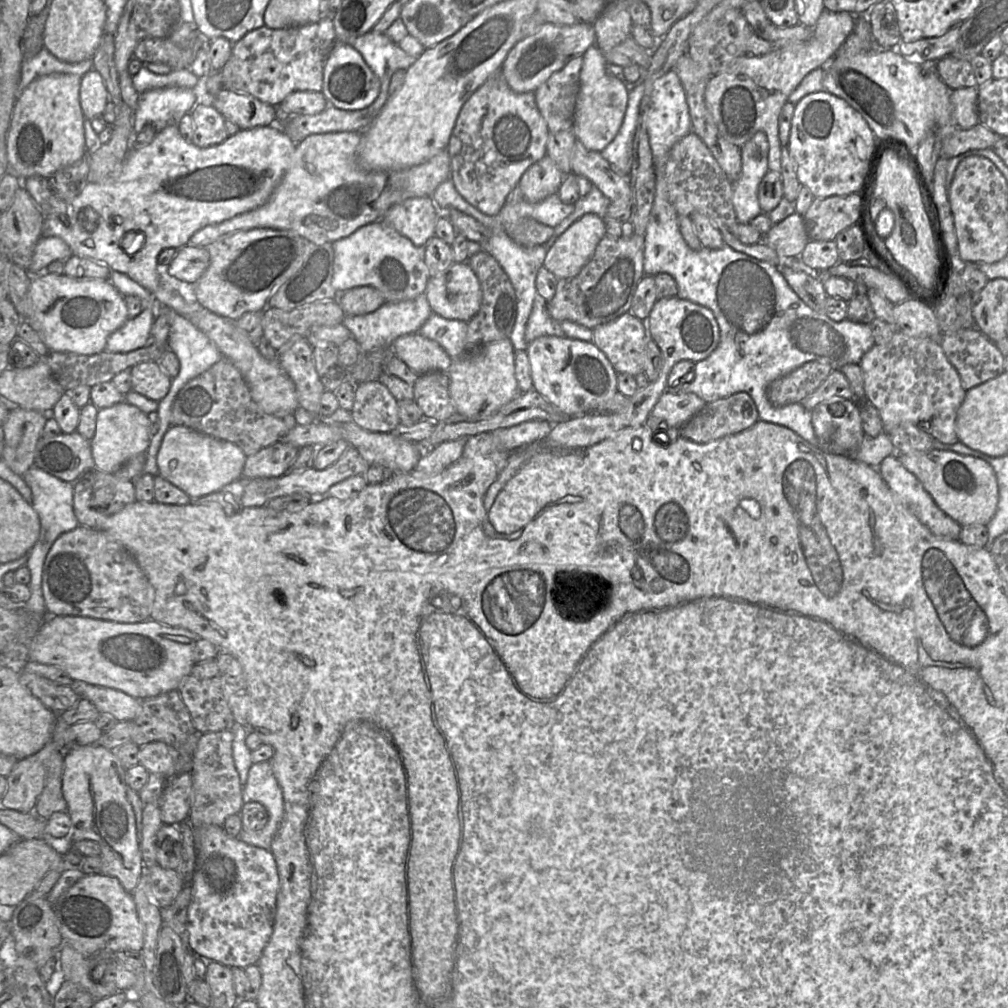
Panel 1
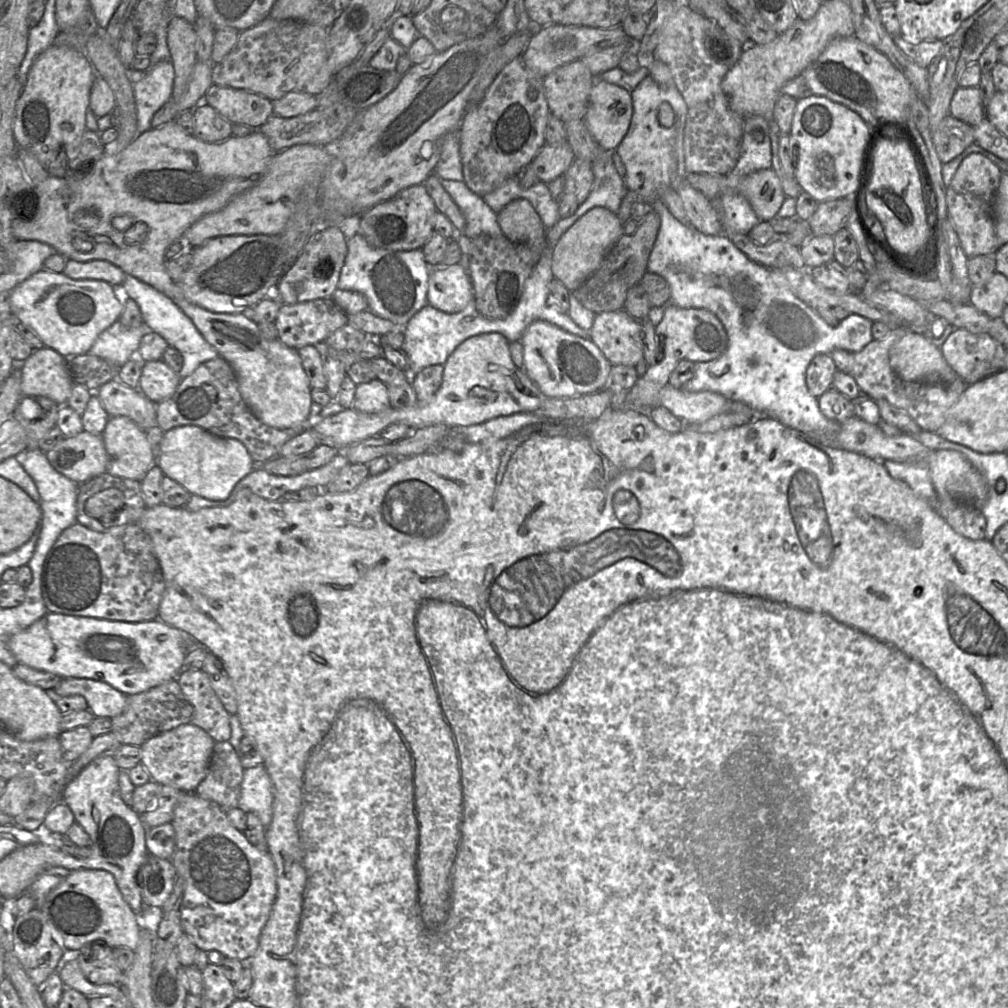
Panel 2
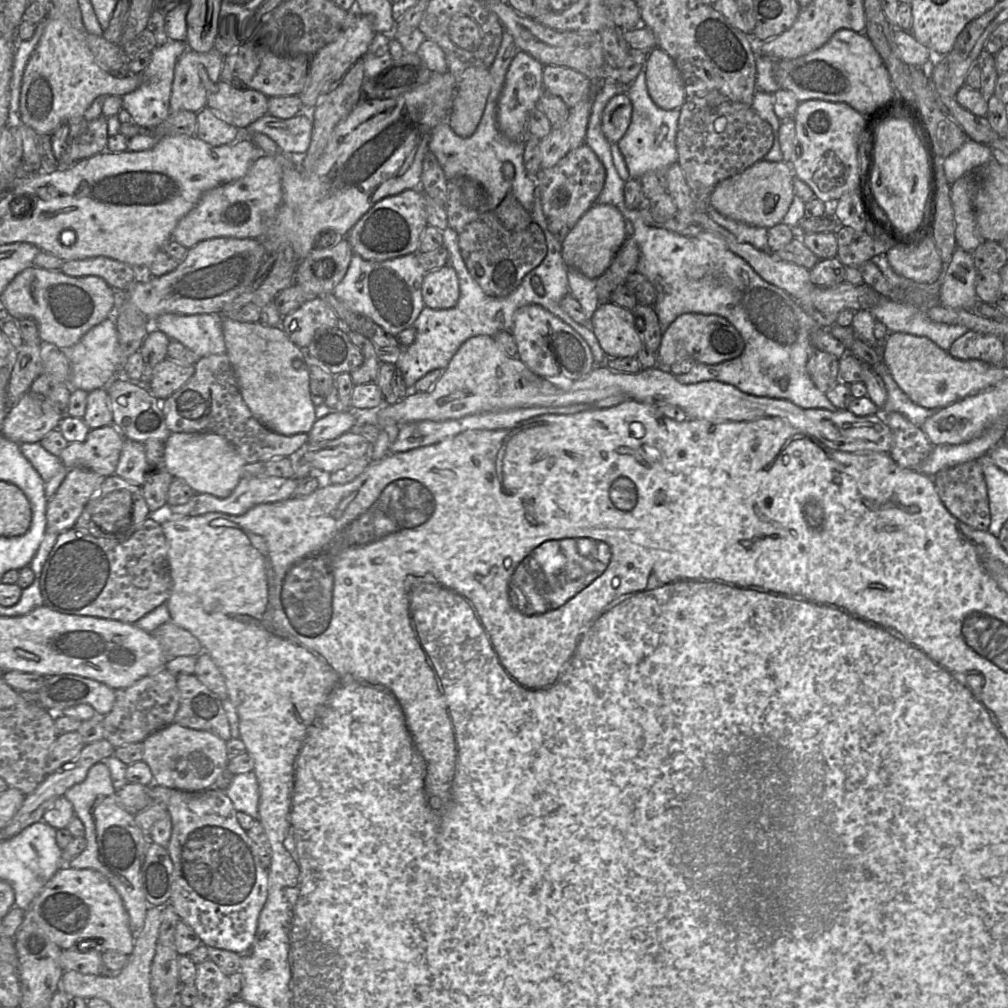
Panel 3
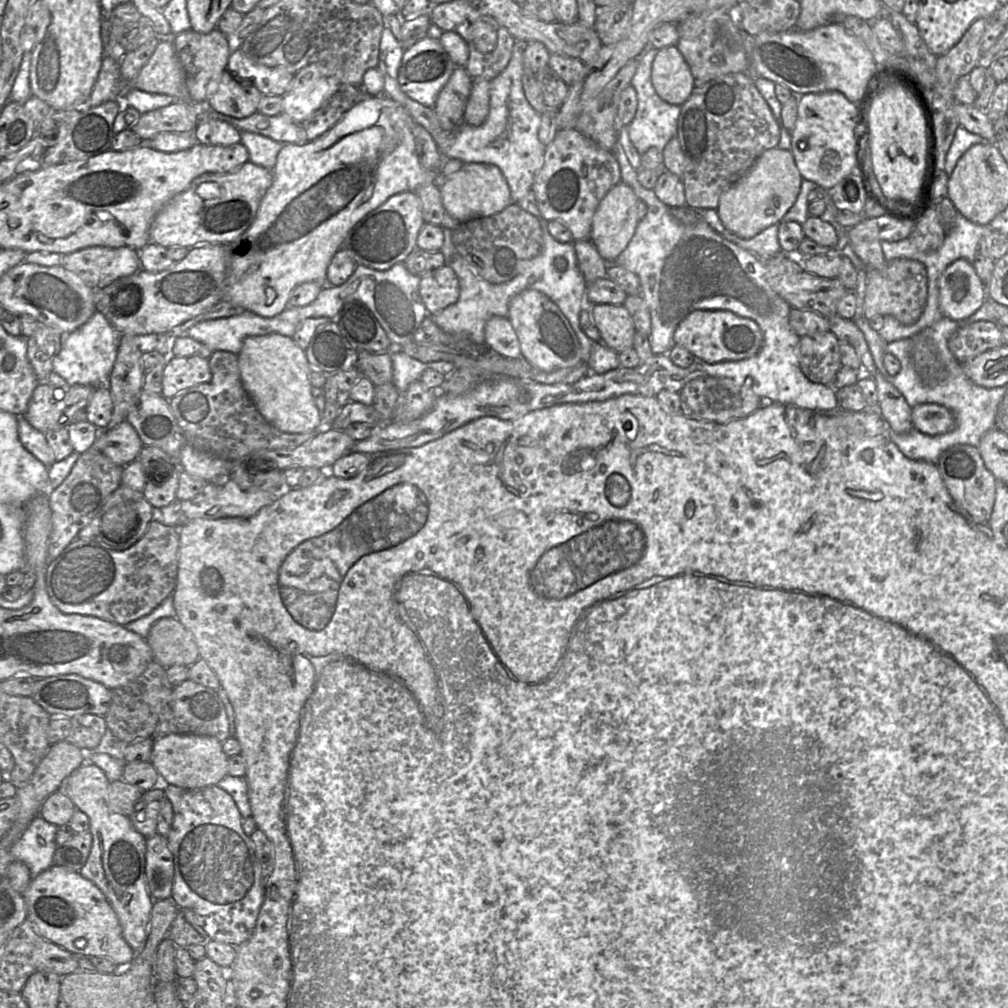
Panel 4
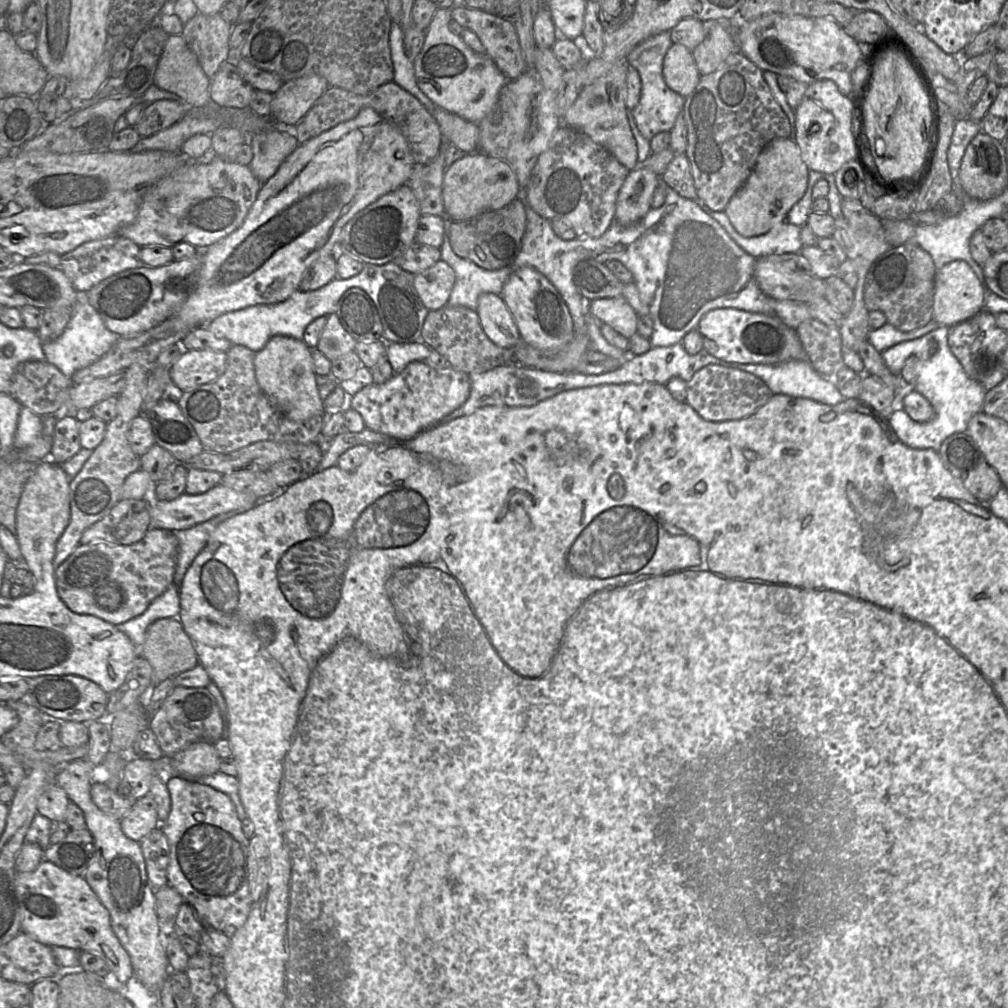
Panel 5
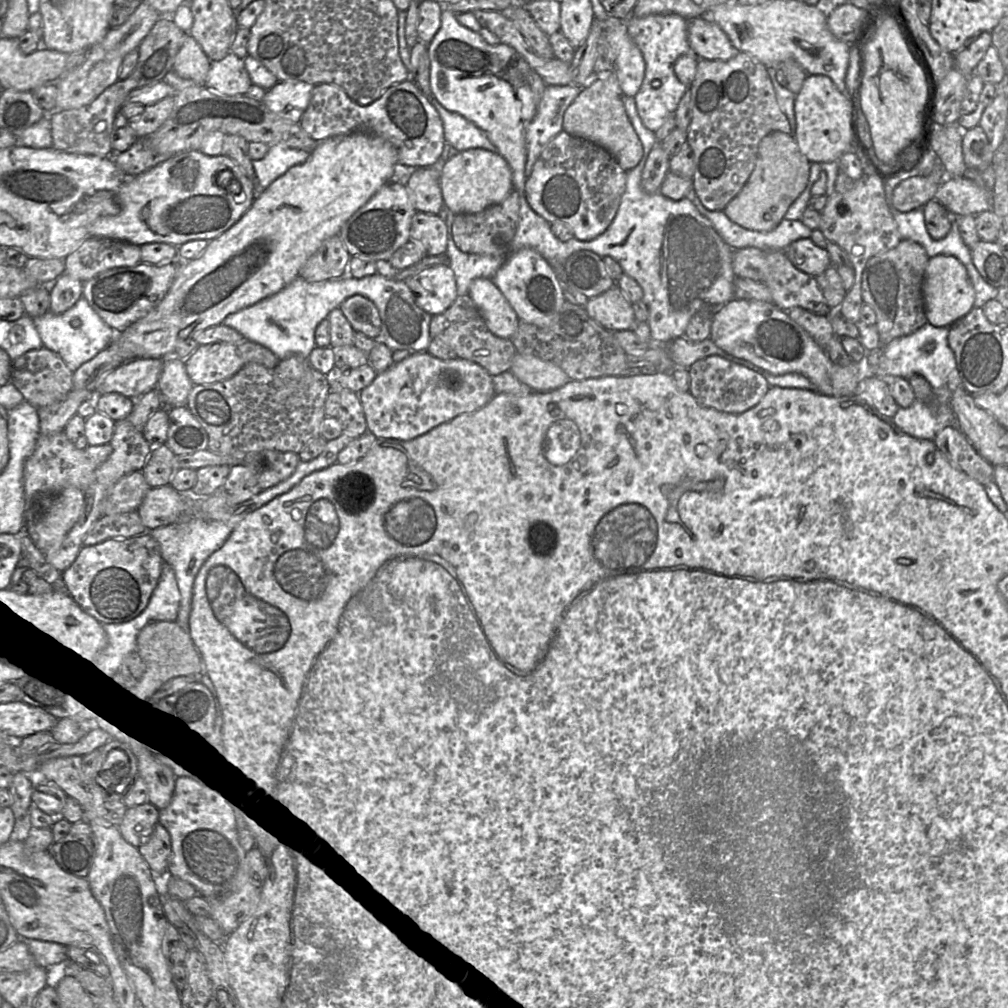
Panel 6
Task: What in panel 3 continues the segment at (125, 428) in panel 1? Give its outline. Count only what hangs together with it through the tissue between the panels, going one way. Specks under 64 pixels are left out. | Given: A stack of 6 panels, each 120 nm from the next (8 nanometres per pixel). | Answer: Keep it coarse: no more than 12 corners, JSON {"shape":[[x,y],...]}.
{"shape":[[125,439],[115,474],[143,486],[144,443]]}

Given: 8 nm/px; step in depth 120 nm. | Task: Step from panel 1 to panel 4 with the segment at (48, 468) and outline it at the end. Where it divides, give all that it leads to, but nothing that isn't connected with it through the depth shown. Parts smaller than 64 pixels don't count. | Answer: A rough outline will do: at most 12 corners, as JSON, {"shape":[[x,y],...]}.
{"shape":[[125,420],[100,431],[92,448],[126,466],[144,445]]}

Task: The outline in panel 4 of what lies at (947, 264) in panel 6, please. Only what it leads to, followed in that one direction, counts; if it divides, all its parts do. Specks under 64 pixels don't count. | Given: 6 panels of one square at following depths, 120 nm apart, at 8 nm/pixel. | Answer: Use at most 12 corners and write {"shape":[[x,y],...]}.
{"shape":[[952,262],[938,281],[942,316],[962,321],[986,299],[973,264]]}

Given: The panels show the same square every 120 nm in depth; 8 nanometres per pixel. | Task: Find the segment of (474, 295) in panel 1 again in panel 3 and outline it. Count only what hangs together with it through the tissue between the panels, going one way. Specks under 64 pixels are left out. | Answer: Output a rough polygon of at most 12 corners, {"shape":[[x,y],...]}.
{"shape":[[454,268],[426,273],[426,307],[453,308],[460,297]]}

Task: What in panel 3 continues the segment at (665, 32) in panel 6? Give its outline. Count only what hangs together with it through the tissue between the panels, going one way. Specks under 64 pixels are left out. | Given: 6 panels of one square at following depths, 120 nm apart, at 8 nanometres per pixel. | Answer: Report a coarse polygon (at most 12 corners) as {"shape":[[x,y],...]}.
{"shape":[[646,63],[628,86],[633,118],[619,143],[630,171],[678,162],[681,108],[653,101]]}

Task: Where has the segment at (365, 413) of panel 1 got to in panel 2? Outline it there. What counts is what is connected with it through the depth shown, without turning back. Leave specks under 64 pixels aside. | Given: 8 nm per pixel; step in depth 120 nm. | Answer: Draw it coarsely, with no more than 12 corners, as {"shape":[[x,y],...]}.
{"shape":[[357,385],[352,408],[369,414],[390,408],[387,385]]}

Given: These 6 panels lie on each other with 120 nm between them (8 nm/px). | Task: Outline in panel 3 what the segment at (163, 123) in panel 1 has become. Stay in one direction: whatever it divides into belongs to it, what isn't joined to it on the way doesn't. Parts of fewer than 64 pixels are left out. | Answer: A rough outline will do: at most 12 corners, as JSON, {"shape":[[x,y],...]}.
{"shape":[[169,39],[151,52],[122,108],[143,130],[170,114],[174,70],[186,51]]}

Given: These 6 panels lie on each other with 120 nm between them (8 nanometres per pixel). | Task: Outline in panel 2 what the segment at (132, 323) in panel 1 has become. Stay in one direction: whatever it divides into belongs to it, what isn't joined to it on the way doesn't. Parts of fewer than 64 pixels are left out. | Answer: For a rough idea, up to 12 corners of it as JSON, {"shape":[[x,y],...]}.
{"shape":[[118,320],[88,353],[121,368],[147,330]]}

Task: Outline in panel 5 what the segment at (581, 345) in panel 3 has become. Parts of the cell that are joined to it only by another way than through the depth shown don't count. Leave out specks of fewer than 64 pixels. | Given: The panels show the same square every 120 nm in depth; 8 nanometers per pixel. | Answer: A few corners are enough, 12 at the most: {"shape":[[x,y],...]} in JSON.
{"shape":[[532,267],[501,296],[521,341],[558,352],[573,338],[568,308]]}

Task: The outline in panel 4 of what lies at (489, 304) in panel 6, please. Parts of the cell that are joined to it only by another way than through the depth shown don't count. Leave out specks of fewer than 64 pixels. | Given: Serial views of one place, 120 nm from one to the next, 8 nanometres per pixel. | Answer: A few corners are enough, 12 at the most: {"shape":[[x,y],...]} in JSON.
{"shape":[[490,317],[484,335],[489,350],[521,357],[508,317]]}

